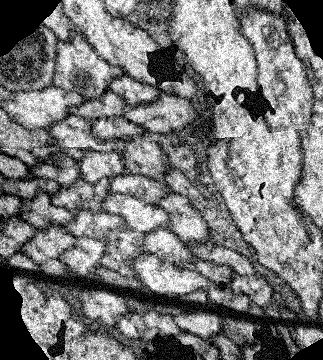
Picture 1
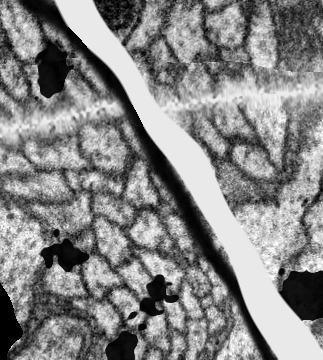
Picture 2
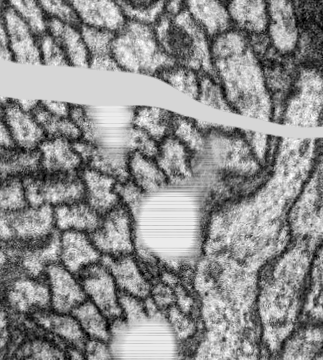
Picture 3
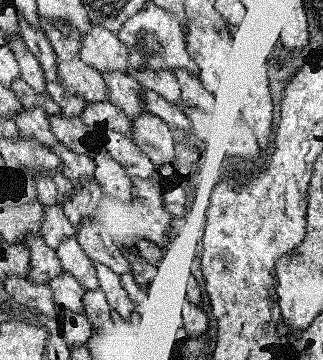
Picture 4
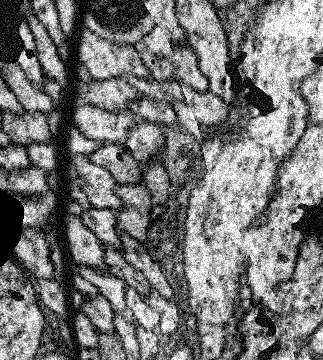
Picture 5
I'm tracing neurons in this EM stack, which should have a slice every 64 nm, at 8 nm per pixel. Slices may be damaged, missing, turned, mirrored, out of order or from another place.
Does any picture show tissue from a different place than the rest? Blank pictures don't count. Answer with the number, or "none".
none

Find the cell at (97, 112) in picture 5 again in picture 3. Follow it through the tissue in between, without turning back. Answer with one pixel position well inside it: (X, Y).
(133, 140)

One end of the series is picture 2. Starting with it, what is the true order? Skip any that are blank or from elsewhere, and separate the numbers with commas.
2, 3, 4, 1, 5

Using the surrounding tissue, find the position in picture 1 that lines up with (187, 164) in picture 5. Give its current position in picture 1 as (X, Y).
(184, 149)

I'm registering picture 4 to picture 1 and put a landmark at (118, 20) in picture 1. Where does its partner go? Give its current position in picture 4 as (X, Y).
(217, 17)

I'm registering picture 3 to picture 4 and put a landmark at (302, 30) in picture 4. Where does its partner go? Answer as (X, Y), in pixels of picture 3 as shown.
(287, 21)

